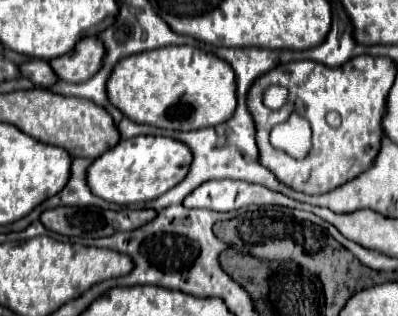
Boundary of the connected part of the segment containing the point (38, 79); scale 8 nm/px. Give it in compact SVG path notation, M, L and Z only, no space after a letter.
M31 59L27 63L19 65L19 73L21 77L29 77L33 81L35 87L51 87L53 83L57 83L57 75L51 73L49 63L47 61L39 61L39 59Z

